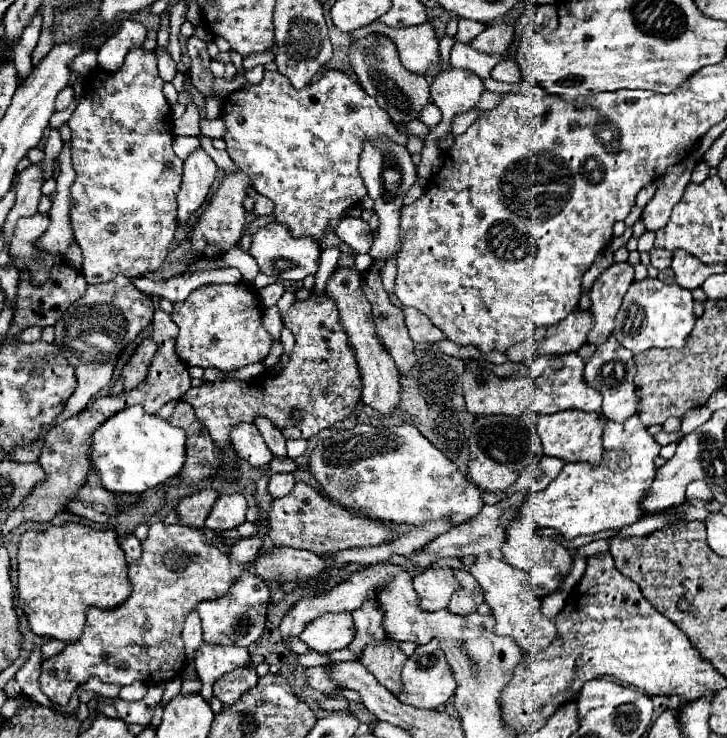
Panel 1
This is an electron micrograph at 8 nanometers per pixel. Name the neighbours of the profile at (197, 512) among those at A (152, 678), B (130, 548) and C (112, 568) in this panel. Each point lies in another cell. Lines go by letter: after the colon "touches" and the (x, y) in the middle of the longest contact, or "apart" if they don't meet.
A: touches (183, 525)
B: apart
C: apart

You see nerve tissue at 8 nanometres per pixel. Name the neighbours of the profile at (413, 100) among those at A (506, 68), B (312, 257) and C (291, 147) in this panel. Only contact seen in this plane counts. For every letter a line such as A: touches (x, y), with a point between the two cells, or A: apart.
A: apart
B: apart
C: touches (375, 100)

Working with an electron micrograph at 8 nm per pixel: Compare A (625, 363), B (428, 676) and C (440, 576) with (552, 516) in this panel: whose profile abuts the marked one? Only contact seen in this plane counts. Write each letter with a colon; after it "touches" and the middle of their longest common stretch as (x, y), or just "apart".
A: touches (623, 421)
B: apart
C: apart

